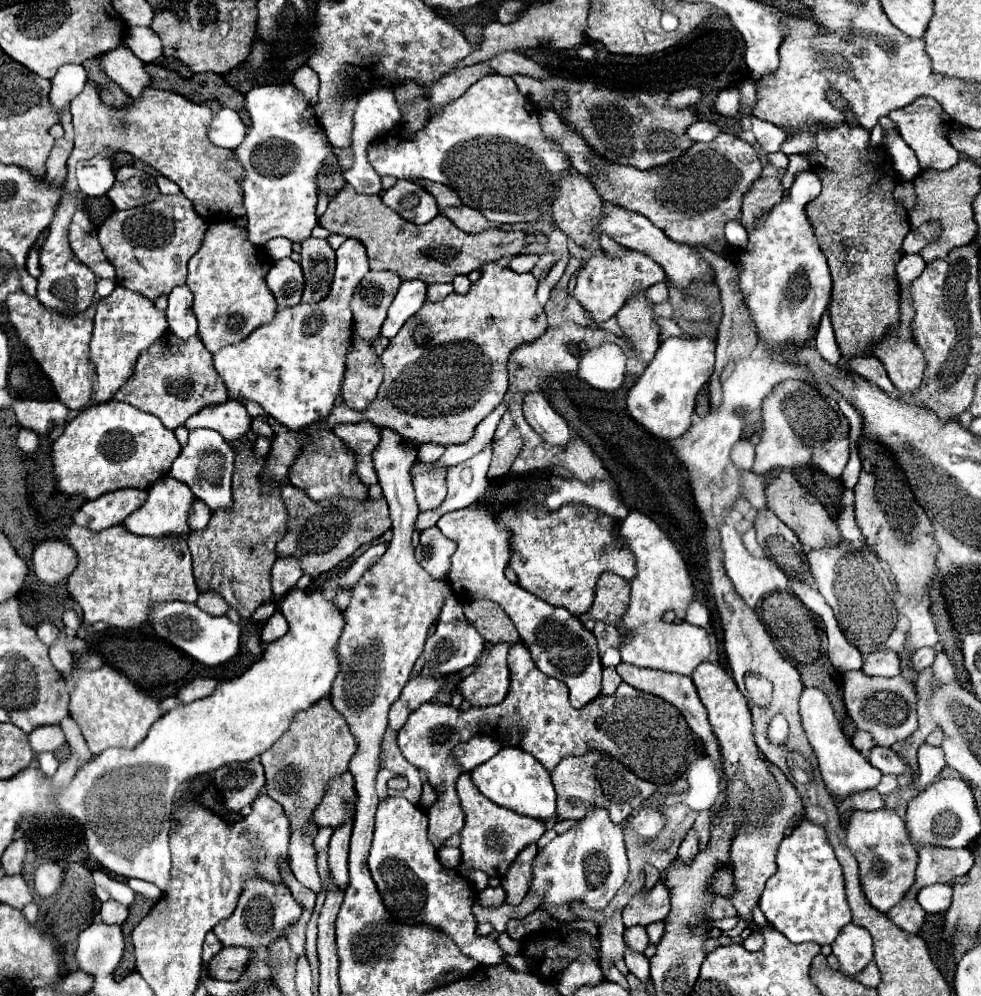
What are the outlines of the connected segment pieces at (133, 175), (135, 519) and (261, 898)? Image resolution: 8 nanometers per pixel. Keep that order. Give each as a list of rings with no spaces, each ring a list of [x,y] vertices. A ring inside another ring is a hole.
[[[122,166],[116,170],[114,186],[108,190],[108,198],[114,202],[118,210],[128,210],[134,206],[142,206],[158,198],[160,190],[150,174],[134,166]]]
[[[164,476],[160,480],[156,480],[150,490],[148,490],[148,500],[144,502],[144,506],[136,512],[132,512],[122,526],[132,532],[132,534],[140,534],[140,536],[166,536],[166,534],[176,534],[176,536],[184,536],[188,538],[190,528],[188,528],[188,512],[190,512],[190,504],[194,502],[194,494],[192,490],[184,484],[178,482],[170,476]]]
[[[248,876],[248,880],[244,880],[244,892],[240,894],[236,910],[228,920],[216,924],[212,932],[224,946],[266,946],[278,936],[282,936],[284,928],[296,922],[300,912],[302,906],[294,900],[294,896],[284,884],[268,884],[266,880],[260,880],[260,876]]]

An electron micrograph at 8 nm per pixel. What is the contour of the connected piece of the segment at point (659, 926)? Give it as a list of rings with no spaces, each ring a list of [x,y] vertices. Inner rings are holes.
[[[652,922],[652,924],[648,924],[646,932],[648,932],[648,938],[650,938],[650,944],[658,944],[658,940],[664,934],[664,922]]]

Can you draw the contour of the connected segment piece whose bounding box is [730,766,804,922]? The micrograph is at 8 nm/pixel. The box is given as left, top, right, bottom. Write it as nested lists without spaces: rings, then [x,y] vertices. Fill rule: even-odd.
[[[772,766],[772,772],[776,776],[776,782],[782,790],[782,806],[778,812],[772,810],[772,820],[768,822],[768,826],[764,828],[754,828],[754,826],[746,826],[746,828],[740,828],[740,832],[736,834],[736,838],[732,840],[732,852],[730,852],[730,858],[732,858],[732,866],[734,866],[734,878],[736,878],[736,894],[732,896],[732,904],[736,906],[738,910],[738,918],[746,920],[746,922],[752,922],[752,910],[758,906],[758,900],[760,900],[760,894],[764,890],[764,884],[766,880],[776,872],[776,862],[774,862],[774,856],[776,856],[776,848],[778,844],[782,842],[784,838],[784,828],[790,826],[792,822],[792,816],[794,814],[800,814],[804,808],[802,808],[802,800],[796,792],[796,788],[786,780],[786,776],[776,768]]]

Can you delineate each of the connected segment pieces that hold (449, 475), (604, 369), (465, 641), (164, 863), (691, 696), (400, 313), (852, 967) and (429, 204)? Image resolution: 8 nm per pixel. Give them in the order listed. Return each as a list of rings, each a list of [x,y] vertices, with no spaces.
[[[486,446],[480,454],[472,456],[470,460],[448,468],[446,470],[446,480],[448,480],[446,500],[442,502],[440,508],[420,512],[418,520],[416,520],[416,530],[422,532],[426,528],[432,528],[432,526],[436,526],[440,516],[444,516],[452,510],[468,508],[470,504],[480,500],[488,488],[486,472],[490,466],[490,458],[492,458],[492,450],[490,450],[490,446]]]
[[[602,342],[580,356],[578,378],[600,390],[616,390],[624,382],[626,354],[614,342]]]
[[[452,594],[446,598],[442,614],[438,618],[436,624],[436,632],[426,640],[426,664],[434,670],[434,674],[438,676],[446,676],[446,674],[454,674],[464,670],[466,666],[472,666],[478,656],[484,650],[484,638],[480,636],[480,632],[476,632],[476,628],[472,628],[472,624],[468,624],[468,618],[462,612],[462,604],[458,602],[458,598]]]
[[[160,828],[148,844],[140,844],[132,856],[116,856],[112,848],[104,848],[98,840],[86,840],[90,854],[102,864],[104,870],[124,876],[124,878],[140,878],[156,884],[162,892],[168,890],[170,880],[170,850],[168,850],[168,834],[170,828]]]
[[[624,662],[616,666],[616,672],[620,674],[620,678],[622,678],[626,684],[630,684],[630,686],[634,686],[634,688],[642,690],[642,692],[648,692],[648,694],[660,696],[660,698],[664,698],[666,702],[674,704],[674,706],[682,712],[682,716],[686,718],[686,722],[688,722],[688,726],[692,728],[692,732],[694,732],[698,738],[702,738],[702,740],[704,740],[708,756],[712,756],[712,758],[714,758],[714,762],[716,762],[716,768],[720,768],[720,750],[718,750],[718,742],[716,742],[716,736],[714,736],[714,732],[712,732],[712,728],[710,728],[710,724],[708,724],[706,708],[702,706],[702,702],[700,702],[700,698],[698,698],[698,692],[696,692],[696,688],[694,688],[694,682],[692,682],[692,678],[690,678],[690,676],[670,674],[670,672],[662,672],[662,670],[638,668],[638,666],[624,664]]]
[[[420,280],[402,282],[398,294],[388,308],[388,316],[381,327],[380,335],[392,339],[404,325],[404,322],[420,310],[426,298],[426,284]]]
[[[848,924],[846,928],[842,928],[840,936],[832,944],[832,952],[840,962],[840,972],[844,972],[846,976],[858,974],[874,958],[870,934],[856,924]]]
[[[398,180],[392,188],[382,192],[382,200],[388,208],[396,210],[404,220],[414,224],[426,224],[438,216],[436,198],[416,182]]]

